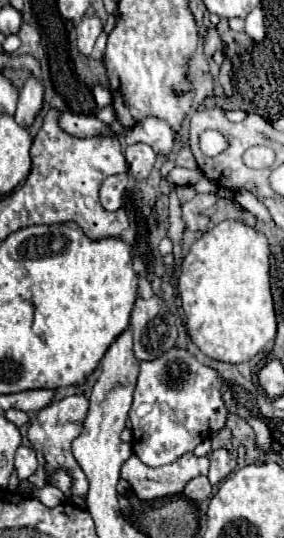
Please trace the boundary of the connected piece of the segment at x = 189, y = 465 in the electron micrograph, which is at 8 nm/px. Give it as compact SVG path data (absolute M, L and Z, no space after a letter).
M185 453L177 461L161 467L147 467L137 455L131 455L121 467L121 477L131 483L139 499L153 501L159 497L179 495L193 477L207 475L207 469L209 459L193 453Z

